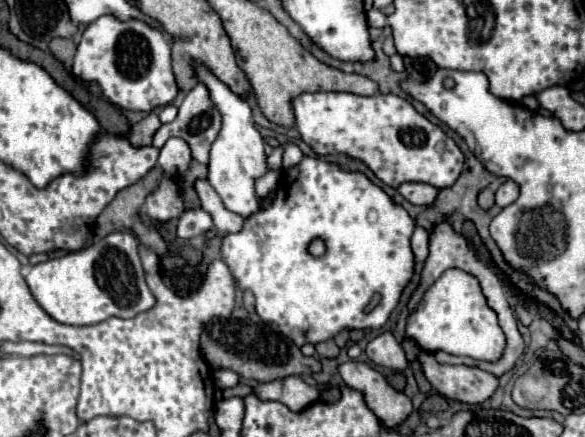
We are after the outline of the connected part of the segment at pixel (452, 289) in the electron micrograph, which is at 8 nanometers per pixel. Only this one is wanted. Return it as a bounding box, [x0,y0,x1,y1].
[406,268,506,362]

